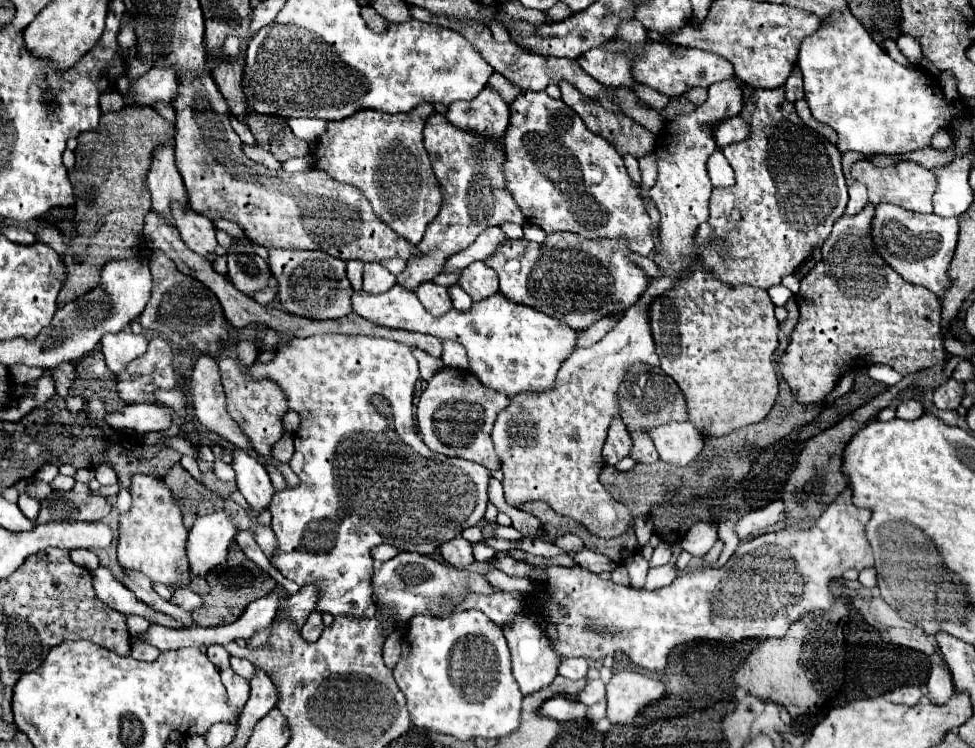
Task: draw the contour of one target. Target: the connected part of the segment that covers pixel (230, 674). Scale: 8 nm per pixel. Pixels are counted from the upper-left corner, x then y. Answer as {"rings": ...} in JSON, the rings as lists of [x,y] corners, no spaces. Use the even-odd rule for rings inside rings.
{"rings":[[[223,670],[221,678],[223,678],[223,684],[227,688],[227,704],[233,710],[243,710],[243,706],[249,698],[249,682],[245,682],[233,670]]]}

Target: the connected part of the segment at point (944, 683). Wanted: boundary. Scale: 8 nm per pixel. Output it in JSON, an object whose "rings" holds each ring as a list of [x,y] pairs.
{"rings":[[[945,662],[931,666],[931,676],[929,676],[929,682],[927,682],[927,690],[929,690],[929,698],[935,704],[945,704],[951,698],[951,694],[955,692],[955,686],[951,682],[951,672],[947,670]]]}

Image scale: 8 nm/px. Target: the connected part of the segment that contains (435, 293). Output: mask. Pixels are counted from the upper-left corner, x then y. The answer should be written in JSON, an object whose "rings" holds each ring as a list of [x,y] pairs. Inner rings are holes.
{"rings":[[[421,282],[419,290],[415,290],[419,302],[425,306],[425,310],[433,316],[443,316],[443,312],[449,312],[453,308],[449,292],[445,286],[439,286],[435,282]]]}

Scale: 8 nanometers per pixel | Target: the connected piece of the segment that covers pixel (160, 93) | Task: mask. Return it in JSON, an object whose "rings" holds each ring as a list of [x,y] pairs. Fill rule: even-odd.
{"rings":[[[151,68],[147,74],[139,76],[127,90],[127,104],[145,104],[151,106],[155,102],[171,102],[177,92],[179,80],[173,68]]]}

